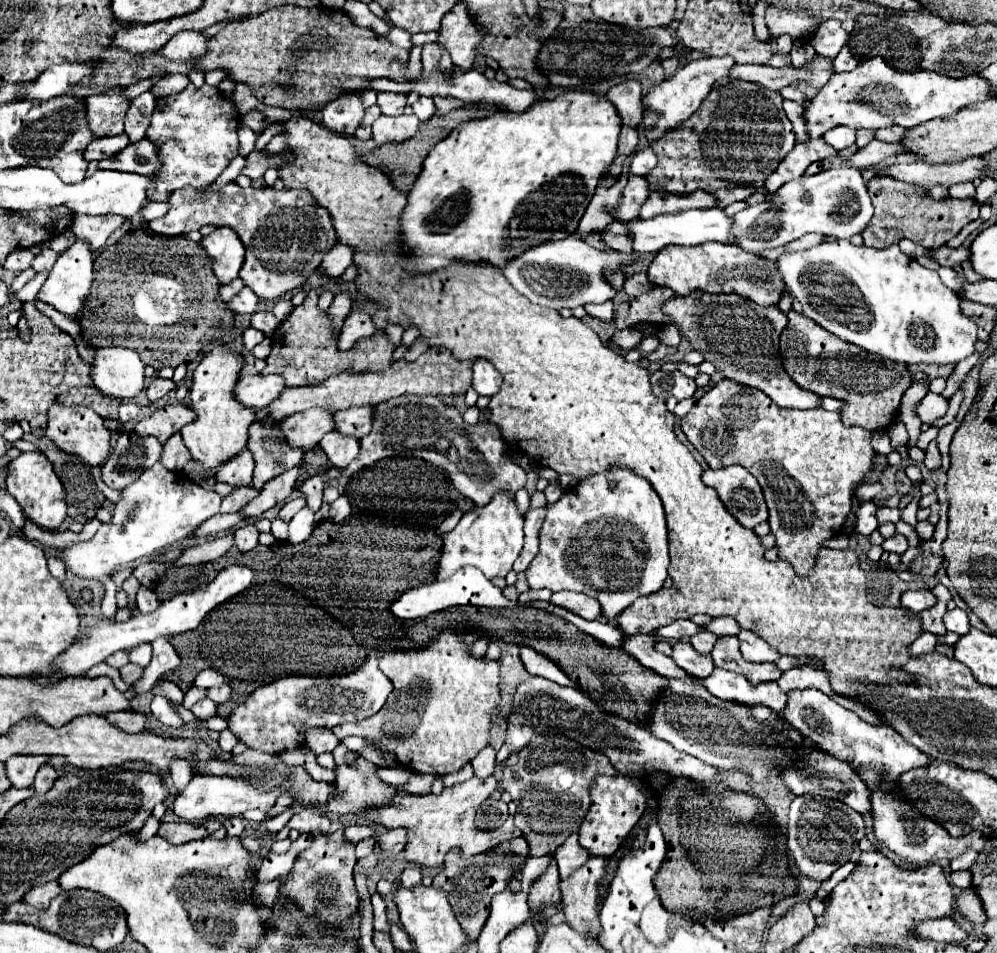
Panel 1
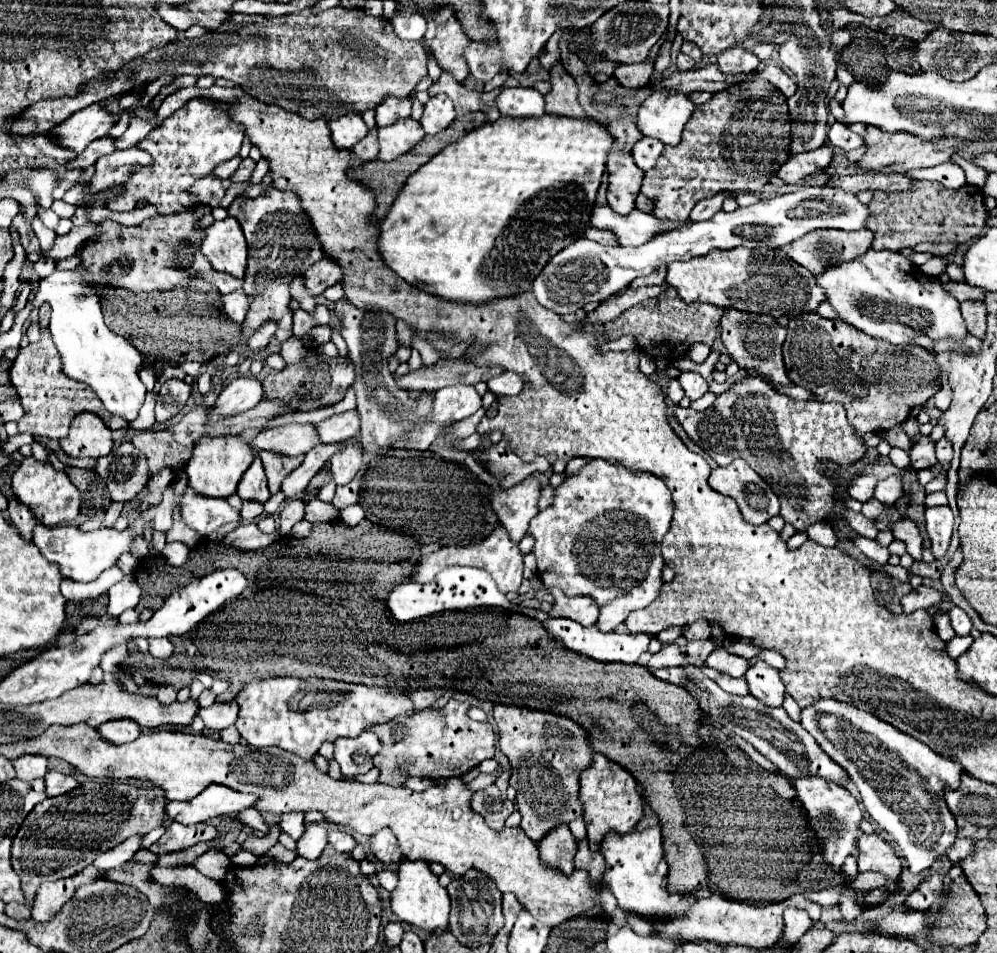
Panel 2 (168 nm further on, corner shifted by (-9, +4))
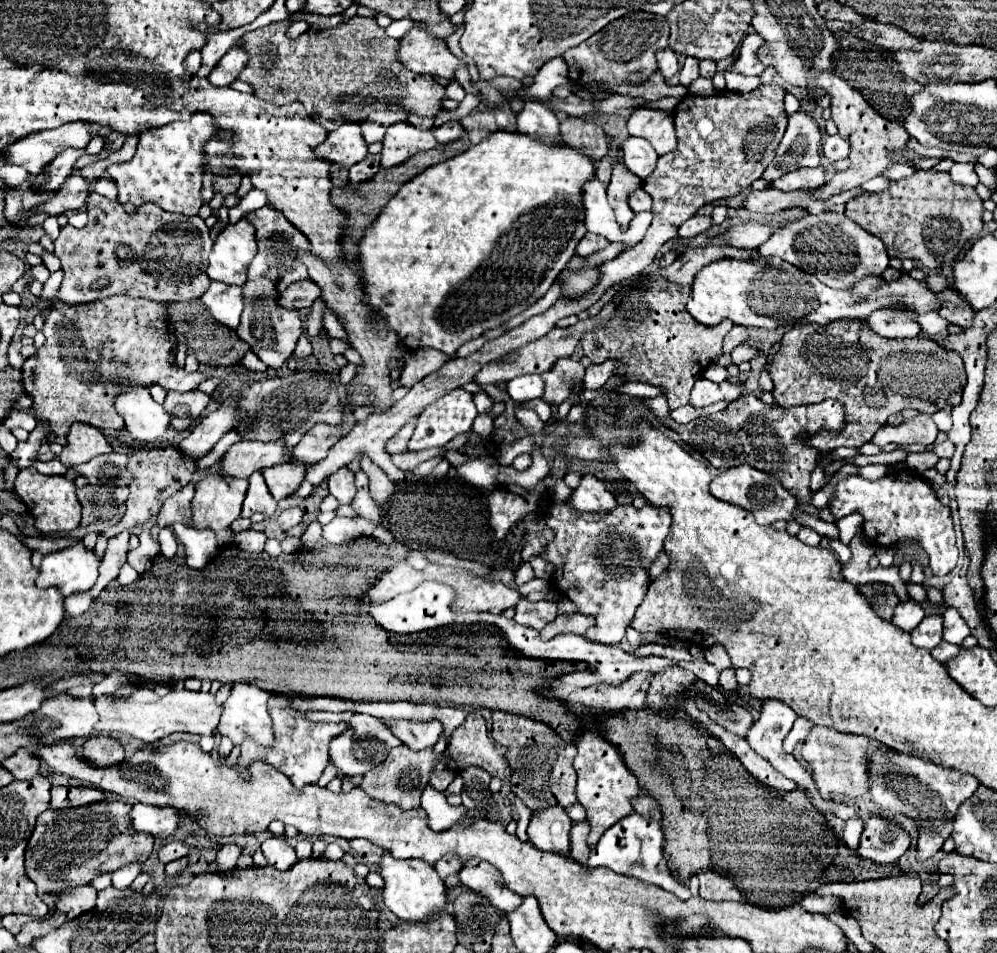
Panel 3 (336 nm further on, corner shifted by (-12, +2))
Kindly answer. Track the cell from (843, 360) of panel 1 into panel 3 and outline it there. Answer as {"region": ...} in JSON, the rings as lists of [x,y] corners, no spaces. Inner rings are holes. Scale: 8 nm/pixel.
{"region":[[[844,318],[827,324],[821,328],[819,324],[797,324],[793,330],[789,330],[783,340],[779,352],[773,356],[769,364],[769,376],[773,380],[773,398],[777,406],[791,408],[801,404],[813,404],[823,402],[827,398],[839,400],[845,408],[845,428],[841,432],[819,432],[817,436],[805,438],[805,444],[811,448],[817,448],[819,452],[829,452],[837,446],[861,446],[873,438],[873,434],[885,426],[887,418],[895,412],[901,412],[905,408],[935,414],[947,406],[957,406],[961,402],[961,394],[965,388],[965,368],[963,360],[957,352],[941,348],[937,342],[925,336],[905,338],[905,340],[891,340],[883,338],[877,332],[873,332],[863,320]]]}

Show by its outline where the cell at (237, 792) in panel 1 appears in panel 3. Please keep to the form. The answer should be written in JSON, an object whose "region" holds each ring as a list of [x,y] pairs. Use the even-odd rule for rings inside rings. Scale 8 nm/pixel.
{"region":[[[133,804],[131,812],[131,830],[135,834],[151,834],[155,838],[167,838],[179,826],[179,820],[185,818],[181,812],[173,808],[157,808],[149,804]]]}

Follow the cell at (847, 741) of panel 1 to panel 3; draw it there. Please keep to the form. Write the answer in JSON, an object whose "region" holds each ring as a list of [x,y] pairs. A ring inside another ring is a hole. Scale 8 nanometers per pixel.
{"region":[[[879,750],[873,758],[871,766],[871,800],[879,806],[879,810],[885,816],[895,816],[899,812],[905,812],[909,818],[917,822],[921,828],[919,844],[917,844],[917,858],[925,862],[927,858],[935,856],[945,838],[951,834],[951,826],[955,822],[959,806],[969,800],[977,788],[981,786],[977,778],[965,776],[957,770],[949,770],[943,766],[937,766],[921,756],[903,754],[903,752],[889,752],[887,758]]]}

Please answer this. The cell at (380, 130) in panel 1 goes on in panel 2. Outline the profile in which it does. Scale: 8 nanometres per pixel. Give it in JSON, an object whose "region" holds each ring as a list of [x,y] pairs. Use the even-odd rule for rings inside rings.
{"region":[[[402,118],[390,126],[378,128],[378,142],[380,142],[380,160],[394,160],[400,154],[410,152],[420,140],[424,138],[422,124],[414,118]]]}

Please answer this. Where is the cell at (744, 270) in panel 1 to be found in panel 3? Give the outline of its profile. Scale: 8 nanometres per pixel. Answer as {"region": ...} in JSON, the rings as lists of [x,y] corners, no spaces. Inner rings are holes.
{"region":[[[753,258],[749,262],[743,260],[719,260],[707,264],[693,282],[693,292],[687,302],[689,314],[701,322],[703,326],[717,326],[725,318],[739,326],[755,326],[755,328],[793,328],[799,322],[813,324],[829,324],[841,318],[869,318],[871,312],[901,304],[905,308],[917,308],[917,312],[927,312],[937,308],[937,296],[931,292],[923,280],[913,280],[911,276],[901,276],[889,284],[881,284],[873,296],[865,300],[853,300],[849,290],[833,290],[821,284],[813,274],[801,272],[799,268],[783,262],[783,260],[761,260]]]}

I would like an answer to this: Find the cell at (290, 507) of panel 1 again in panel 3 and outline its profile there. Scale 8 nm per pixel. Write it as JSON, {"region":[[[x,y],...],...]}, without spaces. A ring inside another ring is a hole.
{"region":[[[293,506],[293,508],[289,508],[289,510],[285,510],[285,512],[281,512],[277,516],[277,524],[281,526],[281,530],[289,530],[289,528],[297,526],[301,522],[301,518],[303,518],[301,508],[299,506]]]}

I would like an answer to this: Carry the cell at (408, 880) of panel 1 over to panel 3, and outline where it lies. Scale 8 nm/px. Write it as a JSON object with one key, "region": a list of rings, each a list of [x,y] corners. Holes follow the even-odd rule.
{"region":[[[447,854],[447,856],[443,856],[441,860],[437,860],[437,862],[433,864],[433,868],[435,868],[435,870],[437,870],[437,874],[445,880],[447,876],[457,874],[463,866],[461,866],[461,860],[459,860],[459,856],[457,856],[457,854]]]}

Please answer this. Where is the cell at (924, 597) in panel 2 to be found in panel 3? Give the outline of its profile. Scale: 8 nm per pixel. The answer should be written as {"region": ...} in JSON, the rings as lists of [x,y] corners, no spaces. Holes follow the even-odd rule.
{"region":[[[907,600],[907,602],[901,602],[895,612],[893,612],[893,620],[891,624],[895,624],[897,628],[905,630],[905,632],[911,632],[921,620],[923,620],[923,608],[921,604],[917,604],[915,600]]]}

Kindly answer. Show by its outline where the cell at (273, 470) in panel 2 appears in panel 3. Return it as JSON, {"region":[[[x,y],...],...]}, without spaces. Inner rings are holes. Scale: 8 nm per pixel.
{"region":[[[285,462],[285,464],[277,464],[273,468],[265,468],[261,470],[265,484],[271,492],[271,496],[275,500],[283,500],[289,498],[297,492],[297,488],[301,486],[303,478],[305,478],[305,466],[303,464],[293,464],[293,462]]]}

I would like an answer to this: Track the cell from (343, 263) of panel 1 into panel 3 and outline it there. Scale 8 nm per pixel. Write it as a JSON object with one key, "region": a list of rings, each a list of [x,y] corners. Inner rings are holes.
{"region":[[[301,280],[291,284],[285,292],[277,294],[277,302],[283,304],[283,308],[309,308],[317,298],[321,296],[321,290],[311,280]]]}

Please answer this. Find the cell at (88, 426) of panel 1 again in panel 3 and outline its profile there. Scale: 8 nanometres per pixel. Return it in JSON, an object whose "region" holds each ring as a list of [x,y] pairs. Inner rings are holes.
{"region":[[[77,424],[77,428],[69,430],[67,446],[59,454],[59,460],[63,466],[73,468],[77,464],[89,462],[93,456],[109,452],[113,452],[113,448],[101,430],[89,424]]]}

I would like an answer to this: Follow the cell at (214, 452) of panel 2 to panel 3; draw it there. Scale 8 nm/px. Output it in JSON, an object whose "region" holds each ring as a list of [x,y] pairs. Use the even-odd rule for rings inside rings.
{"region":[[[207,474],[195,490],[195,498],[191,504],[191,520],[187,522],[187,526],[191,528],[209,528],[215,532],[217,536],[217,544],[225,546],[233,542],[233,534],[231,534],[231,522],[239,518],[241,514],[241,504],[243,498],[247,494],[247,480],[245,478],[229,478],[229,476],[221,476],[221,474]]]}

